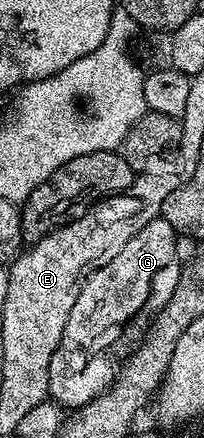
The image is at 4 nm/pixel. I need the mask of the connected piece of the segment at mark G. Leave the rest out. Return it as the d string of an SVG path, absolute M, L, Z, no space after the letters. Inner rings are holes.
M162 217L149 221L142 227L101 269L92 271L89 278L80 286L79 296L73 305L73 313L69 313L69 321L65 321L65 333L61 337L61 345L53 353L53 361L49 361L48 396L64 409L78 409L103 394L115 380L121 366L121 360L142 340L152 319L173 297L173 289L177 289L181 259L179 263L179 247L175 244L177 232L169 221Z

